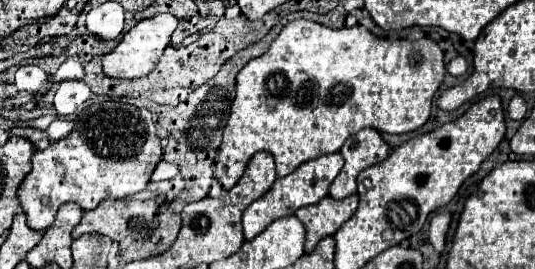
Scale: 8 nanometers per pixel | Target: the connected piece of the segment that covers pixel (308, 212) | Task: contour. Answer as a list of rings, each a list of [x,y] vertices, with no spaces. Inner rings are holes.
[[[349,195],[341,201],[333,201],[331,197],[323,197],[319,203],[301,207],[295,215],[307,229],[307,241],[305,241],[305,251],[313,251],[315,245],[327,237],[335,235],[335,231],[355,213],[359,203],[357,195]]]

